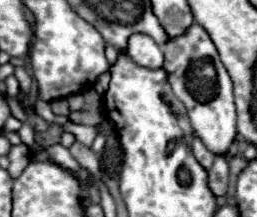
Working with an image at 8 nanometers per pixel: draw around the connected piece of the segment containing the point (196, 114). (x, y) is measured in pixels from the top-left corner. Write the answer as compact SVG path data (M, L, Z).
M197 22L191 24L181 36L169 40L163 48L167 80L173 88L173 94L185 104L195 136L211 148L213 154L225 154L231 142L235 140L235 100L233 100L233 82L225 70L219 52L209 38L209 34Z

